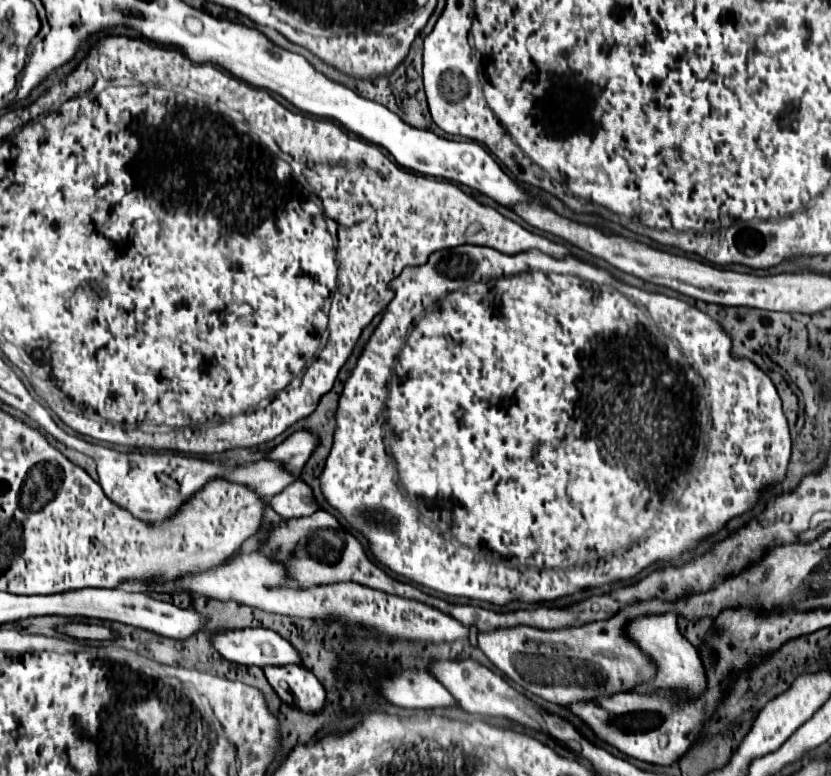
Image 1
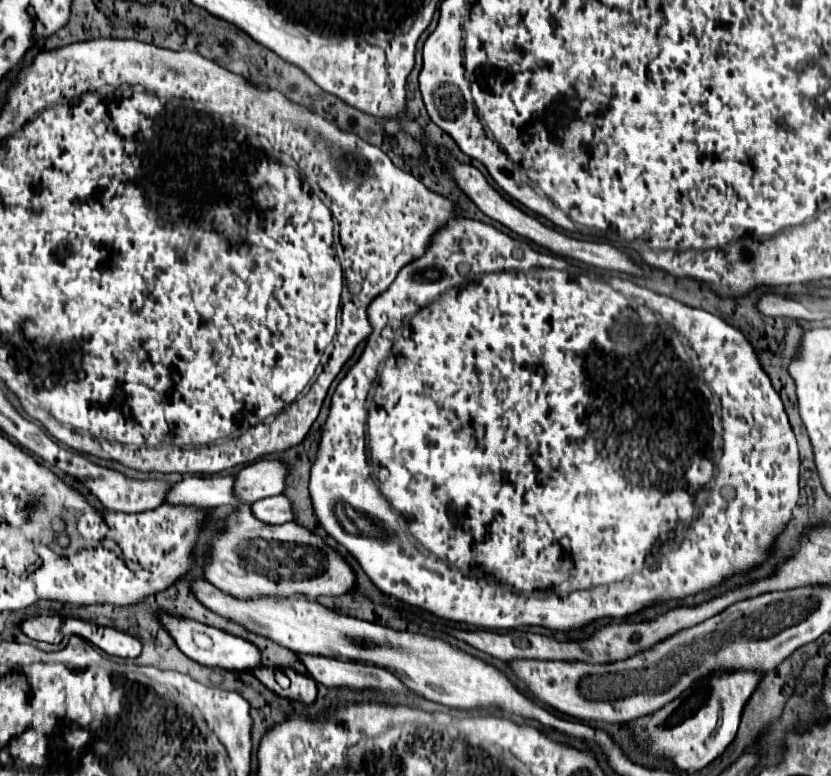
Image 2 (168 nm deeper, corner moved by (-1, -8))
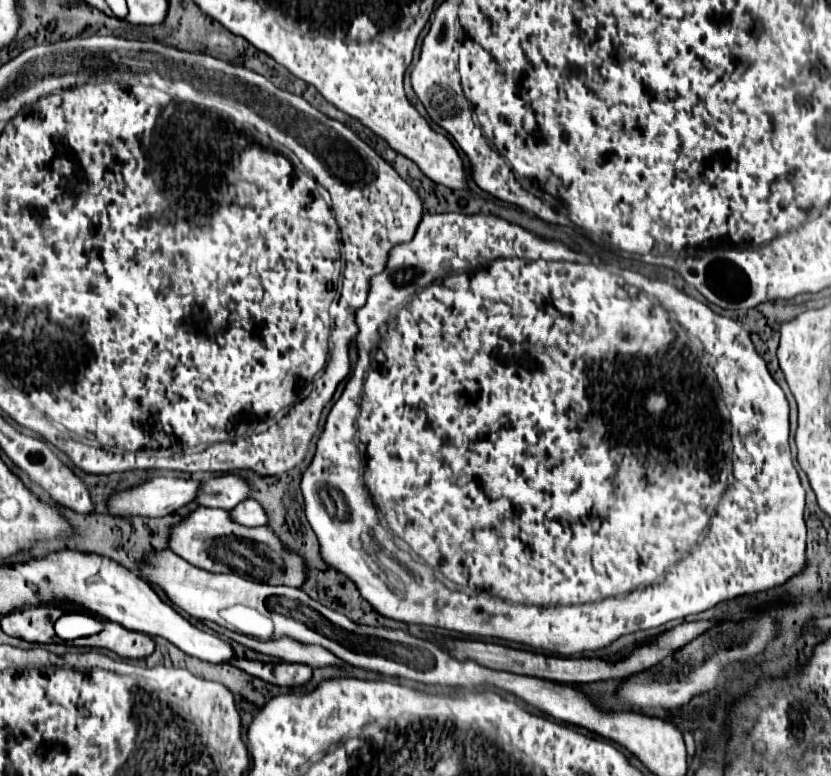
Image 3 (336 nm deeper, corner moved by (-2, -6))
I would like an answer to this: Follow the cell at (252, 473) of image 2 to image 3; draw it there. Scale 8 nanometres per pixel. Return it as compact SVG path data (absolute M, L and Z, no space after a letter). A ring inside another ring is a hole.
M226 474L202 482L202 494L198 494L196 504L206 508L230 510L248 496L250 496L250 486L246 484L246 480L234 474Z

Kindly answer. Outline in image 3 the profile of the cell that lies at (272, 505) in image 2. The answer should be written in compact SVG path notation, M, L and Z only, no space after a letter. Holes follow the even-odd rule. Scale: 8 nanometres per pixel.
M248 498L246 502L240 502L238 506L234 506L230 510L230 516L234 518L234 522L238 522L242 526L266 526L268 524L266 512L252 498Z

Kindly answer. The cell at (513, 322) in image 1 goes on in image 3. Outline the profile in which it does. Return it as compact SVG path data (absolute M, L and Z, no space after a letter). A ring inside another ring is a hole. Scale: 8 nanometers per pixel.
M444 212L444 214L424 214L416 228L414 238L408 244L398 244L394 250L390 250L390 260L386 262L386 270L382 270L382 274L376 274L370 280L368 300L362 308L358 308L354 312L354 322L358 326L358 334L356 334L358 362L354 364L352 374L346 380L346 388L344 388L342 396L332 406L332 410L326 418L324 430L316 444L316 454L314 454L310 466L306 468L306 474L302 476L300 490L304 496L304 512L308 514L308 522L320 544L322 560L326 562L328 568L332 568L338 574L342 574L344 578L348 578L356 586L360 596L380 616L392 618L398 622L408 622L408 624L446 628L446 630L454 630L454 632L460 632L466 636L500 638L500 640L508 640L508 642L526 644L536 650L548 650L548 652L562 654L562 656L574 656L574 654L596 652L600 648L606 648L624 634L658 628L670 620L678 620L678 618L686 618L690 614L704 612L704 610L716 606L718 602L726 602L726 600L746 596L746 594L766 592L770 588L782 586L786 580L804 572L806 560L808 560L808 556L806 556L806 524L804 524L804 488L800 484L798 472L796 472L796 468L792 464L792 456L790 456L788 400L786 400L782 388L770 376L766 362L756 352L754 344L750 342L750 334L746 334L746 330L738 322L712 312L706 304L684 294L674 284L668 284L664 280L650 280L637 272L620 269L609 263L602 265L603 268L599 266L593 263L582 264L579 252L575 252L561 242L536 235L530 230L522 230L522 226L510 224L508 220L502 220L498 216ZM336 496L338 496L338 502L346 500L348 508L336 508ZM346 534L360 538L364 550L354 546ZM450 582L454 582L456 586L468 588L468 592L466 590L452 592ZM606 598L610 598L610 608L568 608L568 604L570 606L594 604L594 602L600 602Z

